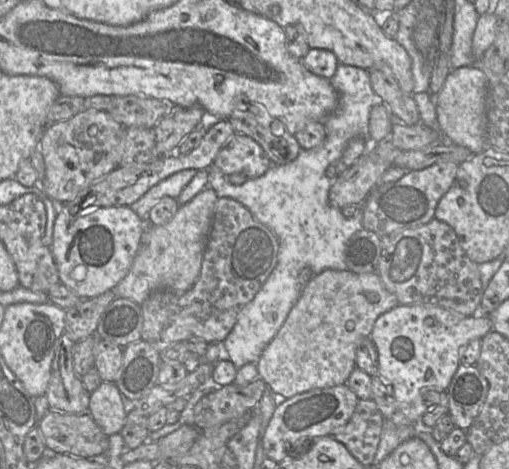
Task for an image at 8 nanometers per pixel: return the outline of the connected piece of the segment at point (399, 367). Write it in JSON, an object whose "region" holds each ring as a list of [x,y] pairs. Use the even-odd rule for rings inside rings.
{"region":[[[432,304],[398,305],[380,315],[370,334],[378,351],[379,377],[390,383],[399,412],[409,423],[422,419],[428,410],[425,395],[429,391],[446,391],[460,362],[461,350],[473,339],[482,339],[493,329],[488,316],[478,312],[476,315],[465,316],[451,309]]]}

